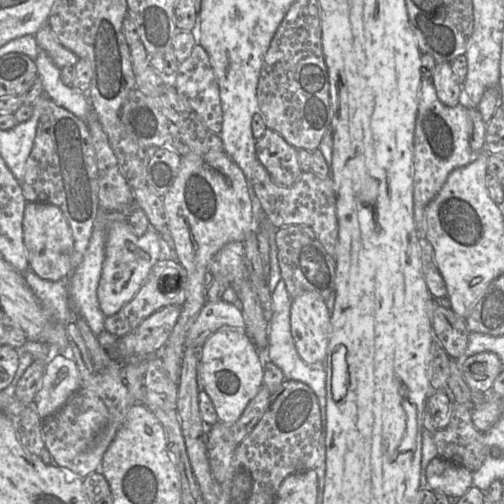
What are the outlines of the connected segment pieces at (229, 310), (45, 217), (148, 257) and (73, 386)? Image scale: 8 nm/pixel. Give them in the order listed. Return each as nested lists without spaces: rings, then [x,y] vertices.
[[[224,300],[207,302],[188,331],[185,346],[201,348],[208,337],[221,328],[246,331],[241,308]]]
[[[27,202],[23,217],[23,240],[29,269],[37,276],[49,281],[69,278],[74,240],[68,221],[59,207],[49,203]]]
[[[117,220],[110,224],[105,247],[105,260],[97,288],[99,307],[105,317],[116,314],[136,295],[145,282],[151,268],[161,257],[162,247],[160,244],[160,235],[154,228],[149,228],[143,236],[139,237],[134,234],[127,220]]]
[[[53,353],[46,362],[41,387],[33,405],[41,419],[55,413],[80,388],[81,376],[69,353]]]

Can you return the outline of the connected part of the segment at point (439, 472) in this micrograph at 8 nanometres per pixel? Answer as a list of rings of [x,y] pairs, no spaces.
[[[441,457],[433,458],[426,469],[432,491],[440,491],[451,498],[460,498],[473,486],[473,472]]]

